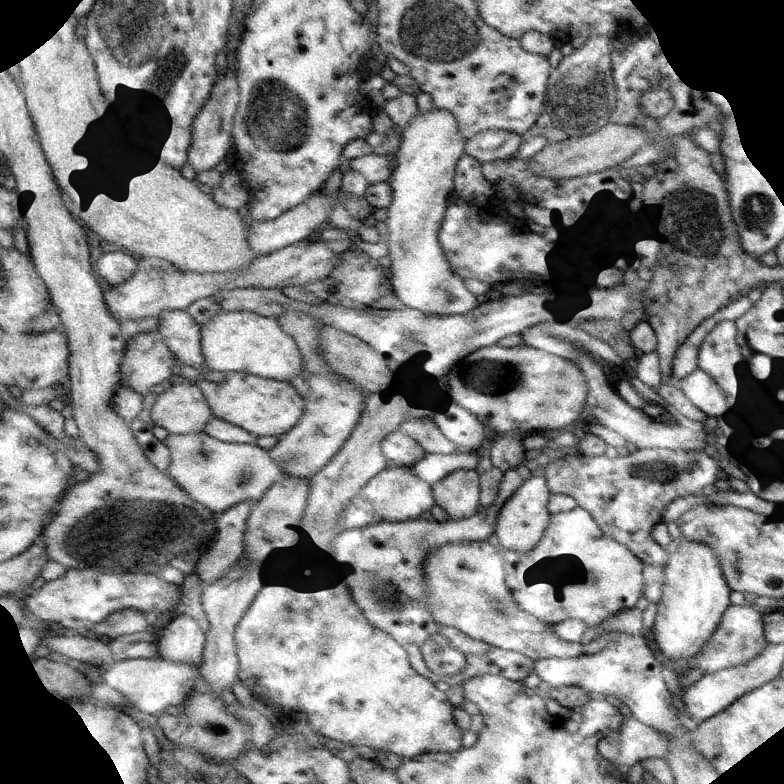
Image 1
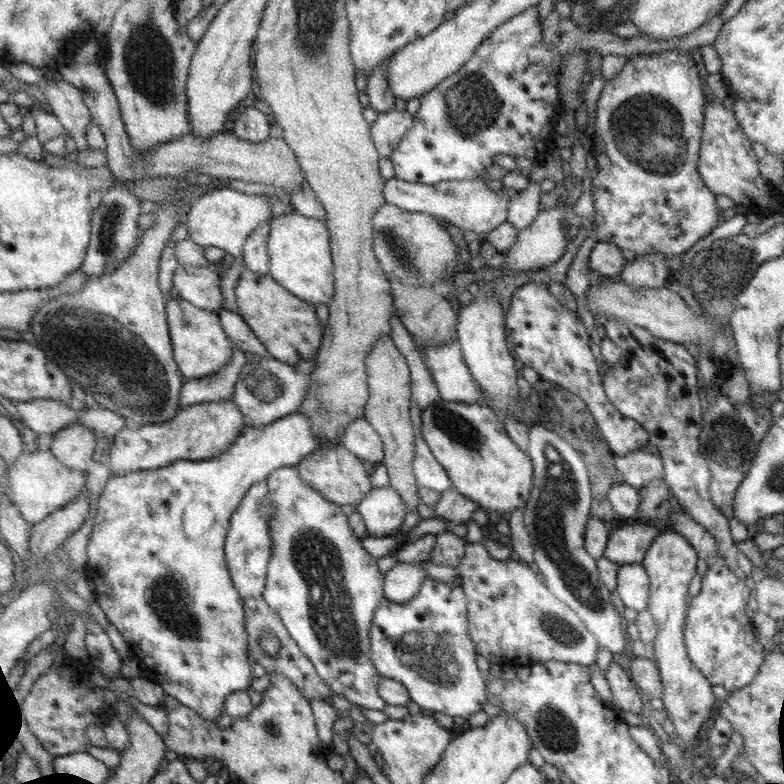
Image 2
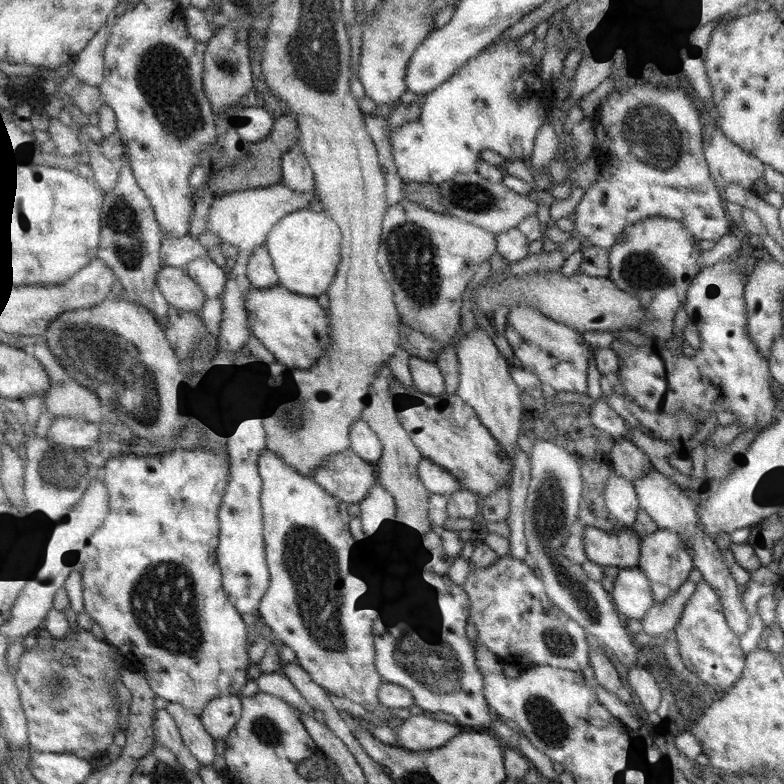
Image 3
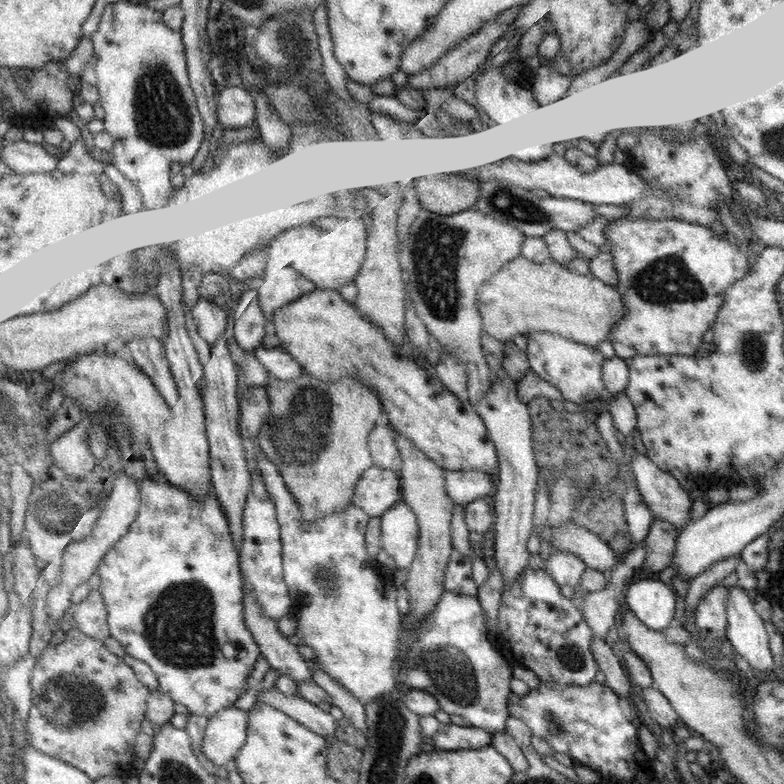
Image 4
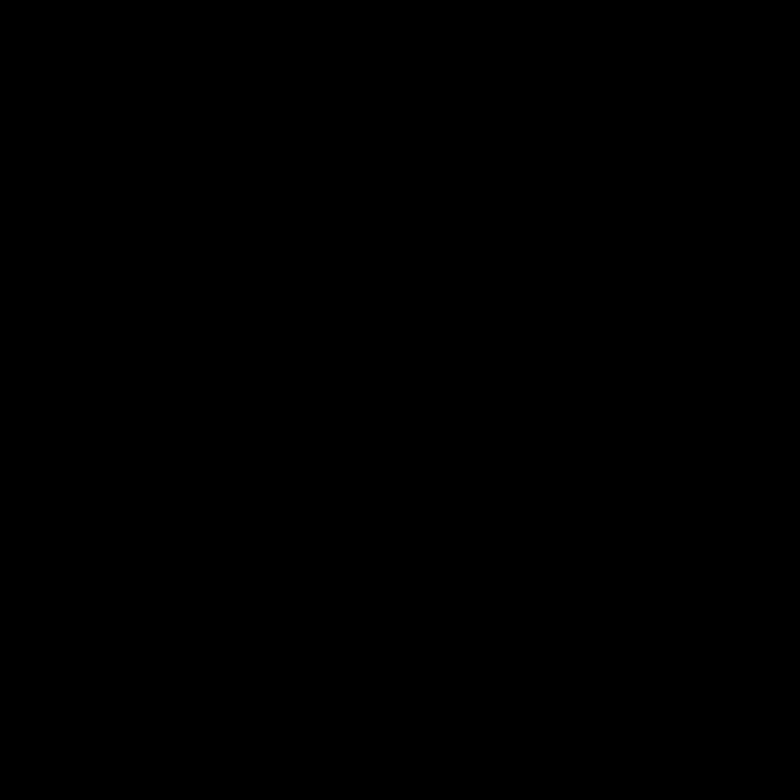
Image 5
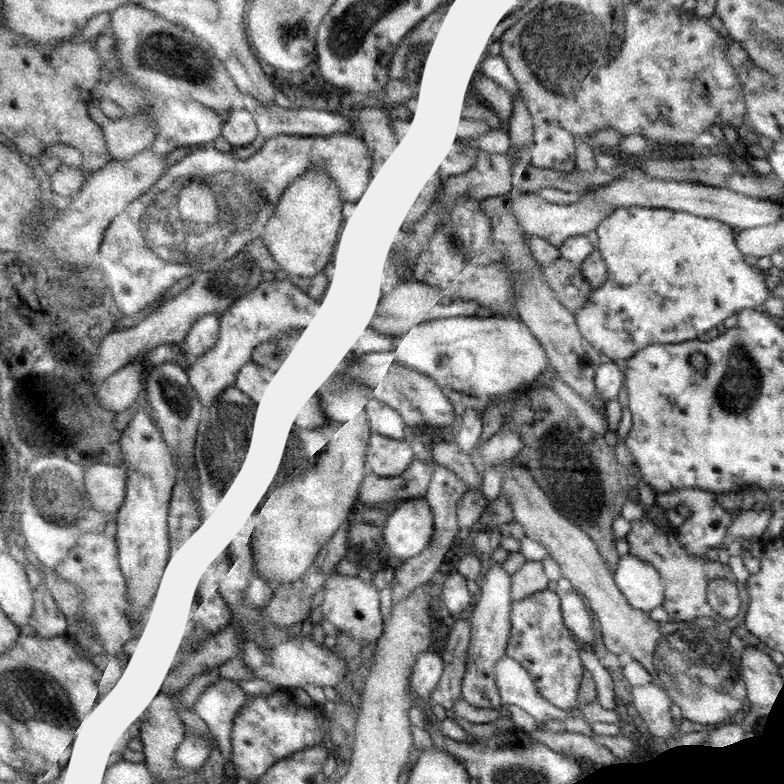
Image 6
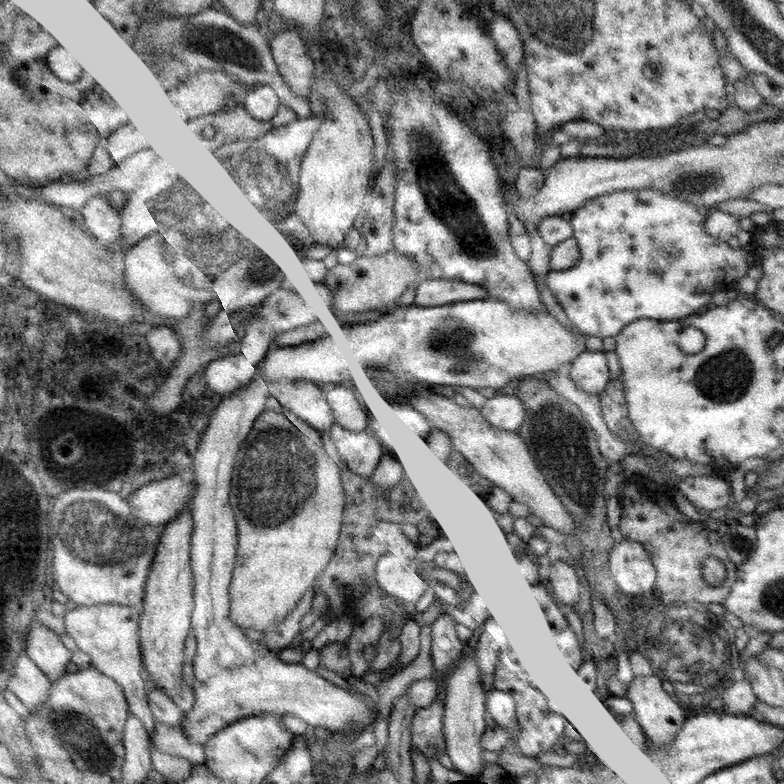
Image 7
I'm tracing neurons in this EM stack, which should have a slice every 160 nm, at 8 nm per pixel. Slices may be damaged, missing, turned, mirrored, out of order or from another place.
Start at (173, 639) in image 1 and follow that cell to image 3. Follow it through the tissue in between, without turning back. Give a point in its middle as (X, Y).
(81, 435)

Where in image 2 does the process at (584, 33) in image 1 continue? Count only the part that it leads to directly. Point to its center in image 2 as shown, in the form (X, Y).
(727, 165)

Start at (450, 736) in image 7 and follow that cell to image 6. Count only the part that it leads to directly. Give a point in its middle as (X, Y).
(489, 623)

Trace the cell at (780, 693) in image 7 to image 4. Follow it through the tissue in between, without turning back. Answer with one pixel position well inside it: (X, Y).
(745, 633)

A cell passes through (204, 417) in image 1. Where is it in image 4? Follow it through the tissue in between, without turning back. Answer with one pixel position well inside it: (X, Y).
(102, 314)

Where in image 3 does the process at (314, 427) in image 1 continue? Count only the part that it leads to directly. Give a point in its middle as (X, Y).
(240, 555)

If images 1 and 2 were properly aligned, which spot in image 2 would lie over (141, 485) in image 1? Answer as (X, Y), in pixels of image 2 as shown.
(136, 314)

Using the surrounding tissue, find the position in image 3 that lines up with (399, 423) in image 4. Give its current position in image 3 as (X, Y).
(380, 415)

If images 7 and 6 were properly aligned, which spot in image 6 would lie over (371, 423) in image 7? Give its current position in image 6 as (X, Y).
(409, 424)

